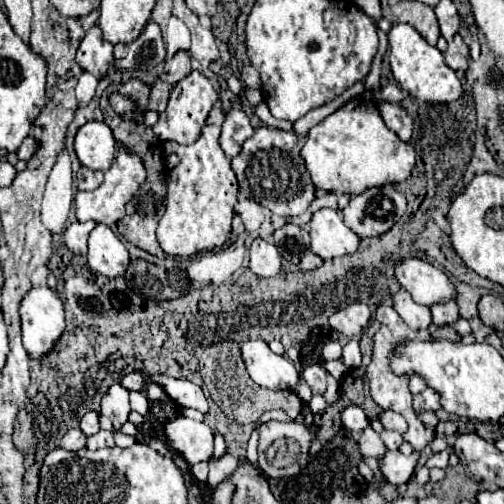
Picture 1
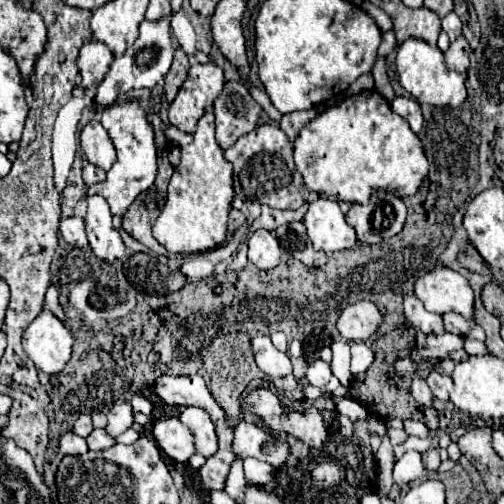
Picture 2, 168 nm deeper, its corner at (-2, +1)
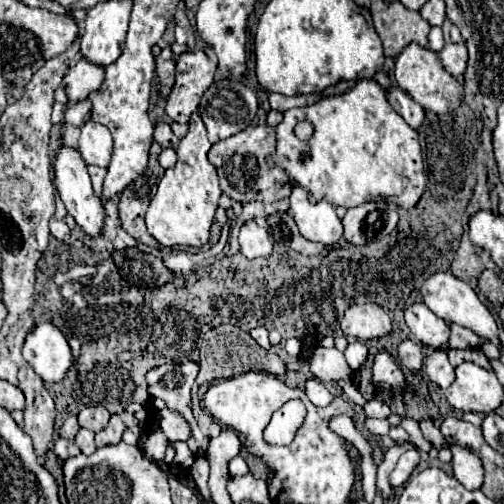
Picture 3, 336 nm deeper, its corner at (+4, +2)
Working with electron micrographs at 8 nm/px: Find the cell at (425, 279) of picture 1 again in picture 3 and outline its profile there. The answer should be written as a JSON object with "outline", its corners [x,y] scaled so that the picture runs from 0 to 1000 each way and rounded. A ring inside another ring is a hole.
{"outline":[[[869,538],[869,542],[853,546],[853,550],[837,562],[833,585],[837,585],[841,605],[845,605],[861,625],[869,625],[873,633],[881,633],[885,641],[909,641],[909,645],[917,645],[917,649],[929,649],[929,653],[937,653],[940,661],[948,661],[952,669],[972,673],[980,685],[988,685],[988,649],[984,649],[984,637],[980,637],[980,629],[972,625],[968,609],[948,593],[948,585],[940,581],[940,573],[937,573],[925,558],[901,550],[893,538]]]}

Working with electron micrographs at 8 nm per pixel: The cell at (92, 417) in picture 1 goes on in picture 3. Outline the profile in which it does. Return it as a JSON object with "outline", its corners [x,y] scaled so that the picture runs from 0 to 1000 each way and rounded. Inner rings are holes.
{"outline":[[[139,823],[139,827],[127,835],[127,843],[119,847],[119,867],[127,867],[127,871],[147,871],[151,859],[155,859],[155,851],[159,851],[159,843],[155,843],[151,823]]]}

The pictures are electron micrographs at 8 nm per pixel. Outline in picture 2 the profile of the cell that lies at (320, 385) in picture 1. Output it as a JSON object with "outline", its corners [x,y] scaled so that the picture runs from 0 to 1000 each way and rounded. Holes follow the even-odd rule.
{"outline":[[[643,714],[619,718],[615,730],[611,730],[611,738],[607,738],[607,750],[615,754],[619,766],[643,766],[643,762],[651,762],[651,754],[659,750],[655,722],[647,722]]]}

